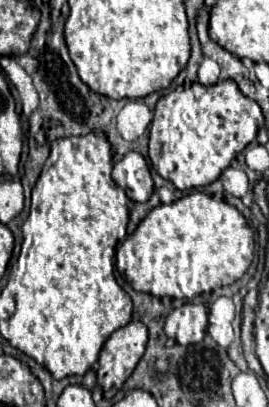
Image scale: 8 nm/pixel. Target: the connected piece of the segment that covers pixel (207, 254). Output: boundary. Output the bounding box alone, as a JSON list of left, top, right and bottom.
[117,192,253,300]

